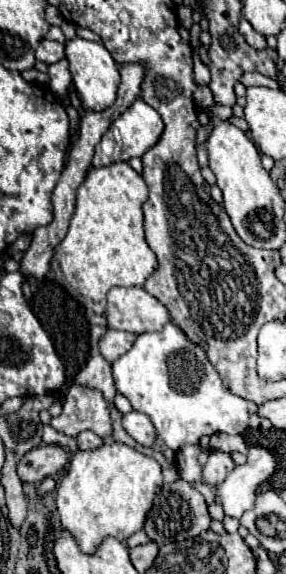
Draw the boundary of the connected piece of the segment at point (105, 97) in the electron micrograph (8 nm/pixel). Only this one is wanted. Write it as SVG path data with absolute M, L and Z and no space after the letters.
M74 38L74 40L66 42L66 58L70 62L72 82L76 86L76 92L80 96L82 104L94 112L102 112L108 106L112 106L116 100L118 86L120 86L120 72L118 72L116 62L112 60L110 52L102 44L96 44L96 42L84 40L84 38Z

